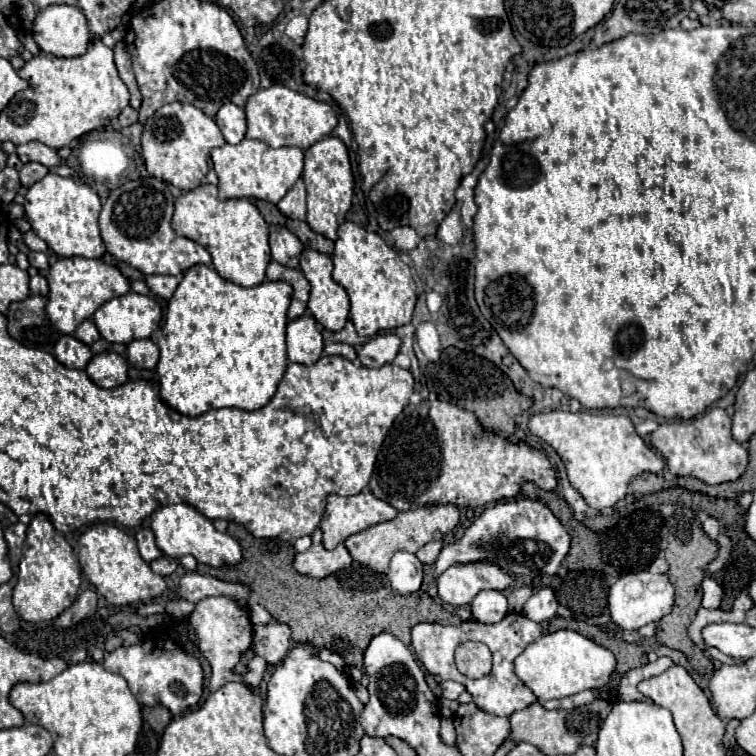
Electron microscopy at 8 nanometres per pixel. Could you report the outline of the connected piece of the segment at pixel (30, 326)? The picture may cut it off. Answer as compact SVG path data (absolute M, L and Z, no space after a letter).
M30 295L22 303L8 307L8 331L22 345L38 351L52 353L54 343L60 339L60 331L46 317L48 299L42 295Z

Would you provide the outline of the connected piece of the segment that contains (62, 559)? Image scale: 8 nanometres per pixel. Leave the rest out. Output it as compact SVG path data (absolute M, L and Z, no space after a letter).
M44 515L32 517L28 525L28 537L25 540L19 562L17 583L13 588L12 605L20 619L28 623L44 623L56 619L66 611L80 591L80 565L74 557L68 541L52 527Z

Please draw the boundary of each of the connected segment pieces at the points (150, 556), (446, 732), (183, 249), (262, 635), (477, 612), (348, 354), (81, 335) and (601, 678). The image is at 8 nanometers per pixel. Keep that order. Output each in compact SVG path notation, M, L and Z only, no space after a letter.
M150 527L138 529L136 541L138 541L140 555L142 555L142 559L144 559L146 563L152 563L154 559L160 559L160 557L162 557L162 551L156 547L156 539L154 539L154 533L152 533Z
M442 717L442 727L440 727L440 735L446 743L454 745L456 743L456 729L454 727L454 719L452 717Z
M156 177L122 181L116 187L100 211L100 231L106 251L116 259L140 269L144 275L182 275L192 265L212 265L210 253L192 239L178 237L170 227L174 211L174 197L168 185Z
M270 621L268 625L254 627L252 651L268 661L268 665L278 665L286 651L290 649L290 627L278 621Z
M480 591L472 601L472 619L480 623L498 623L508 615L508 601L500 591Z
M328 343L324 347L324 353L328 353L328 355L342 355L342 357L346 357L350 361L356 361L358 359L356 349L352 345L348 345L348 343Z
M86 319L84 323L78 325L78 329L74 331L74 337L80 339L82 343L86 343L86 345L92 345L92 343L96 343L100 339L100 333L98 333L94 321L92 319Z
M556 631L542 635L538 641L530 643L514 661L516 675L524 681L526 687L534 691L538 701L562 699L586 689L602 689L608 685L610 675L616 669L616 659L612 651L602 645L596 645L592 639L576 631Z

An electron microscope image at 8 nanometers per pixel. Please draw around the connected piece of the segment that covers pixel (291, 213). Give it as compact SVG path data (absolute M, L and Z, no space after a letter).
M298 179L286 193L286 197L278 203L278 209L290 219L306 219L306 187L302 179Z

